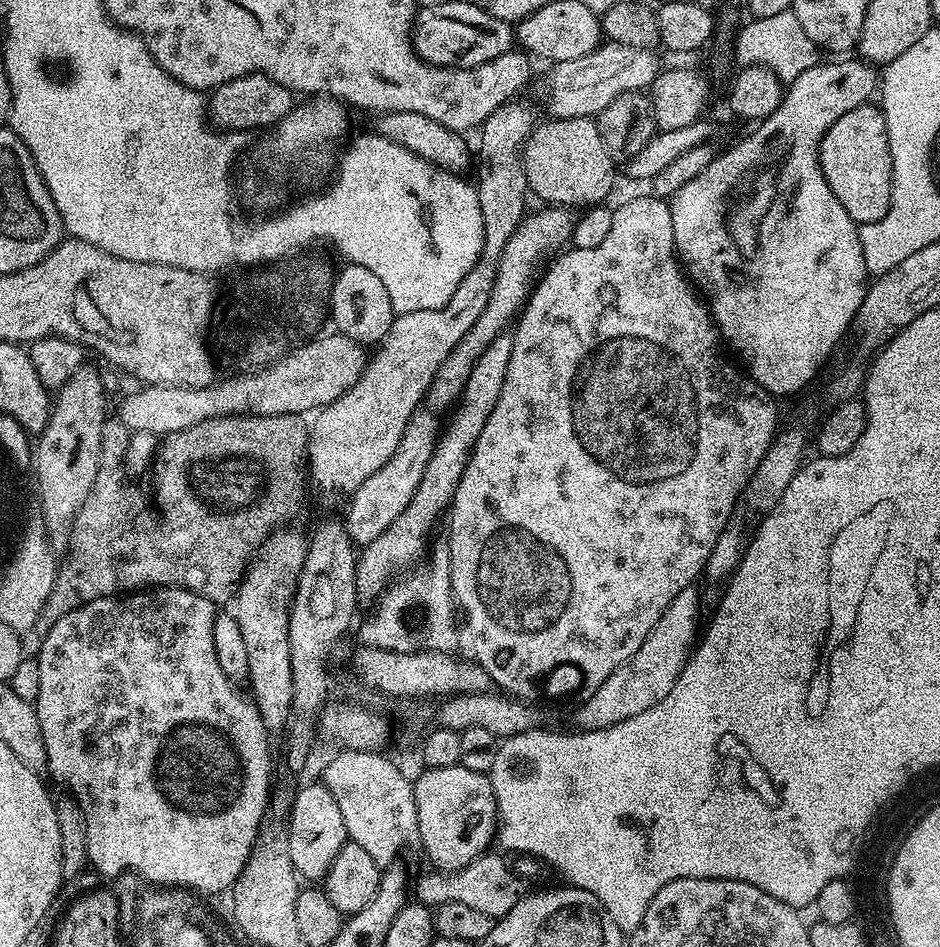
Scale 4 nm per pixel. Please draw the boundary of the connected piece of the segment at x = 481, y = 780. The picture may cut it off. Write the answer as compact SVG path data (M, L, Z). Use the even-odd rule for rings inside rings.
M466 766L425 767L420 777L415 777L414 806L418 814L418 844L424 847L433 869L443 871L458 871L468 863L493 847L498 836L498 817L496 815L496 799L492 789L492 781L485 773L466 770Z

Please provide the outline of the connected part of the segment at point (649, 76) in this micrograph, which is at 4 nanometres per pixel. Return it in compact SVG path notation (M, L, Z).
M604 42L582 58L570 58L570 62L552 64L550 70L547 115L558 120L583 116L596 118L623 92L644 92L651 89L658 75L658 60L646 49Z

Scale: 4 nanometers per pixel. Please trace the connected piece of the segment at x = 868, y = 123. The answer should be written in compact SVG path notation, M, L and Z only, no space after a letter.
M869 102L842 114L820 143L820 169L834 190L834 198L846 206L846 214L857 225L878 222L890 210L892 197L892 163L890 142L884 114L875 103Z

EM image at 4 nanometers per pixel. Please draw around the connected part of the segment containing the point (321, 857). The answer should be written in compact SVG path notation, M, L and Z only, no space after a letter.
M322 782L308 784L301 792L297 791L292 798L292 810L286 817L286 827L288 857L297 873L308 882L323 881L334 858L338 858L338 850L349 843L346 822L342 818L342 810L338 810L338 802L334 802L334 794L330 794Z

